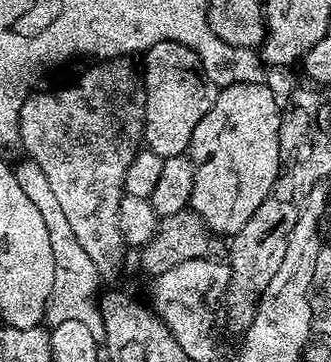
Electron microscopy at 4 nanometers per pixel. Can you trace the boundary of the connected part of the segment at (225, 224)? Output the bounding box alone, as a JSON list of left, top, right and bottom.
[189,84,282,236]

